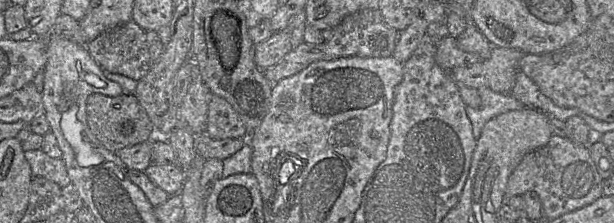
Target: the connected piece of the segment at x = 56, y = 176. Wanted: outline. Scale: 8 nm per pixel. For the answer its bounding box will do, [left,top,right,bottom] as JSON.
[24,149,71,188]

